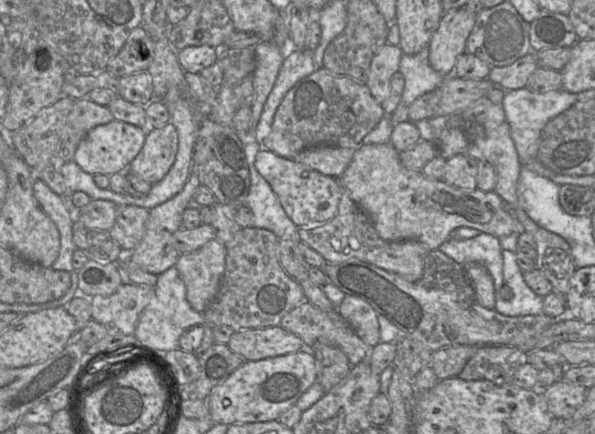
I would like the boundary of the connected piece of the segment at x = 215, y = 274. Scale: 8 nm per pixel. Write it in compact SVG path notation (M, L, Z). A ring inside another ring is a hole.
M218 238L210 240L198 250L180 254L174 267L186 286L186 298L194 310L203 313L215 300L225 270L225 257L225 244Z

